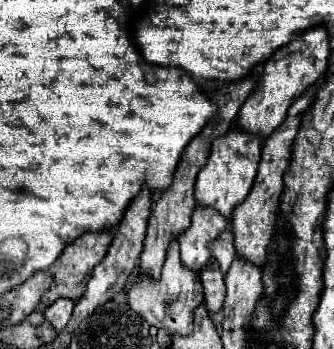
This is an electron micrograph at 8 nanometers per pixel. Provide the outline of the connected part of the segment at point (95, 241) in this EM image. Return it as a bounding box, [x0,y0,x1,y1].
[41,229,113,307]

